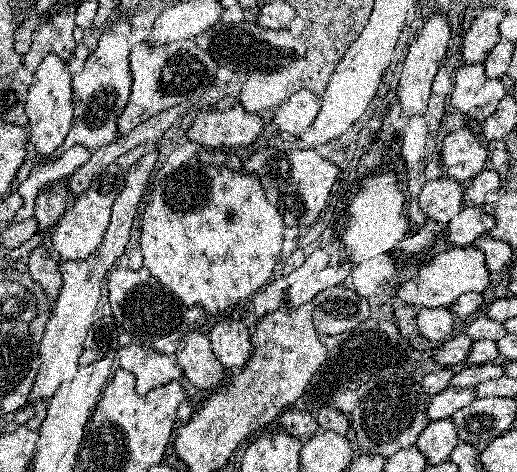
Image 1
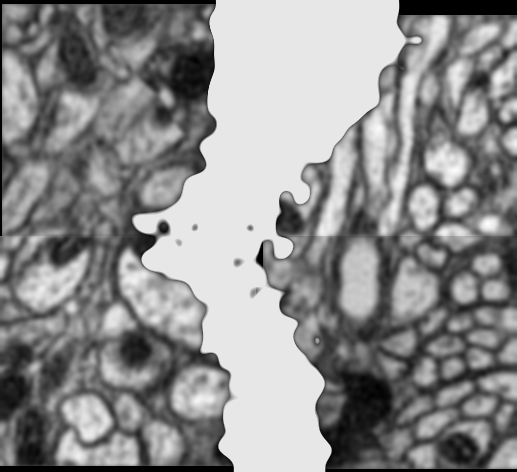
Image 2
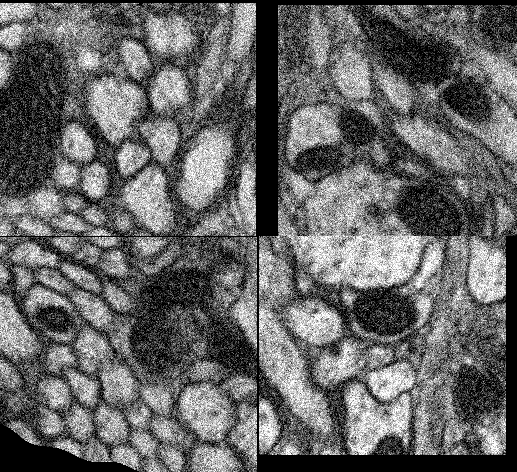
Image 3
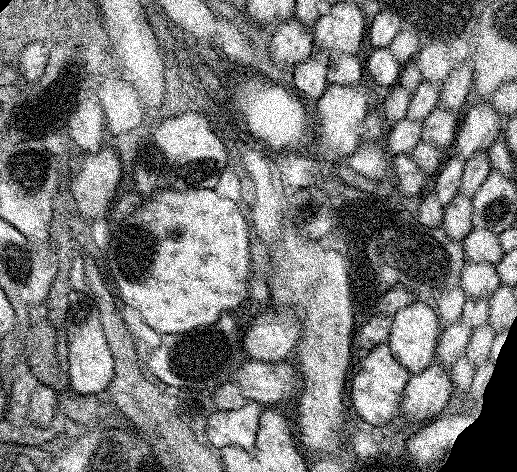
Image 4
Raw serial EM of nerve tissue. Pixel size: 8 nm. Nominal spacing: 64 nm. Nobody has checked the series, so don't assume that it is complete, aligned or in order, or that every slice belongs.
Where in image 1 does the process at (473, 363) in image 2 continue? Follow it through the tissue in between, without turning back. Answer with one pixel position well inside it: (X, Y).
(514, 346)

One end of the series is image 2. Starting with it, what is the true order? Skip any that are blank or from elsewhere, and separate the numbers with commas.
2, 3, 4, 1

